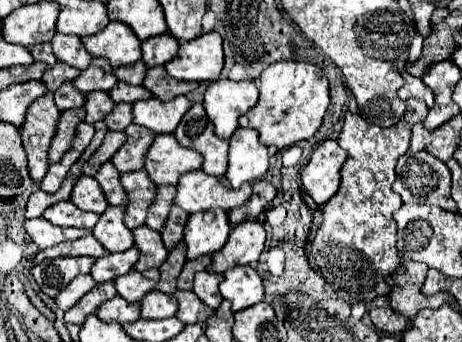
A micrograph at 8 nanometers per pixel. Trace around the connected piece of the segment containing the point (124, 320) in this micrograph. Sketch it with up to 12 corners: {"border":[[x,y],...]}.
{"border":[[121,296],[99,308],[103,322],[131,324],[141,318],[141,306]]}

